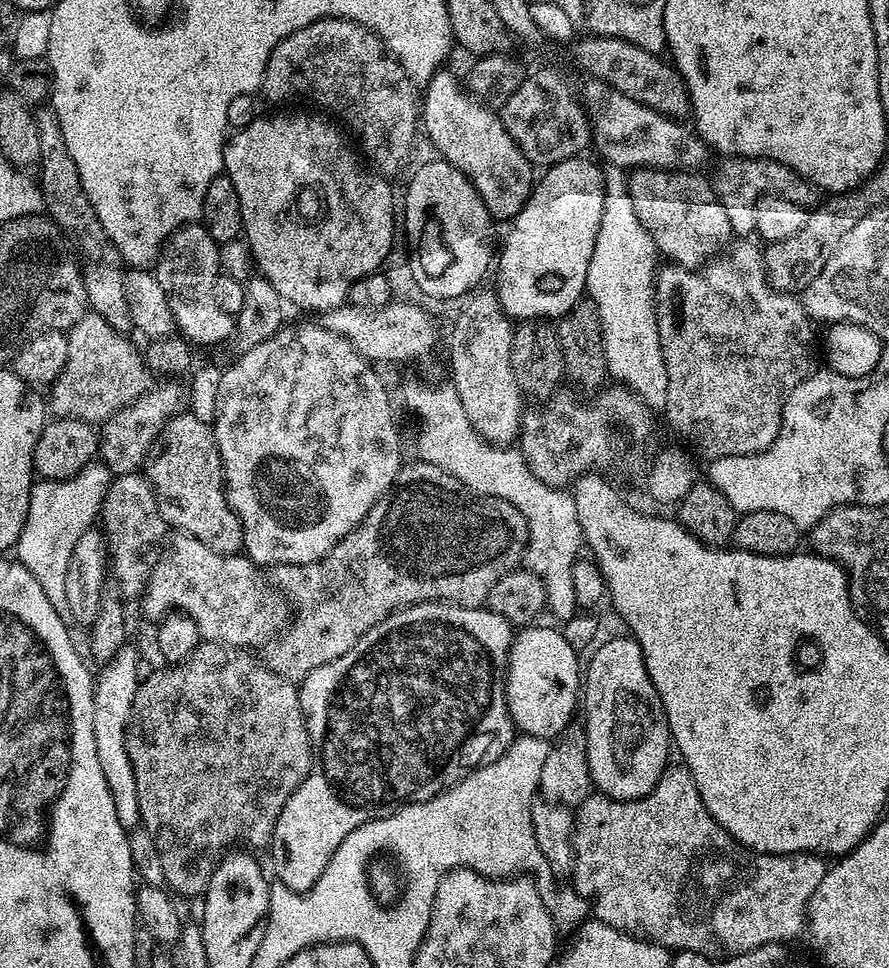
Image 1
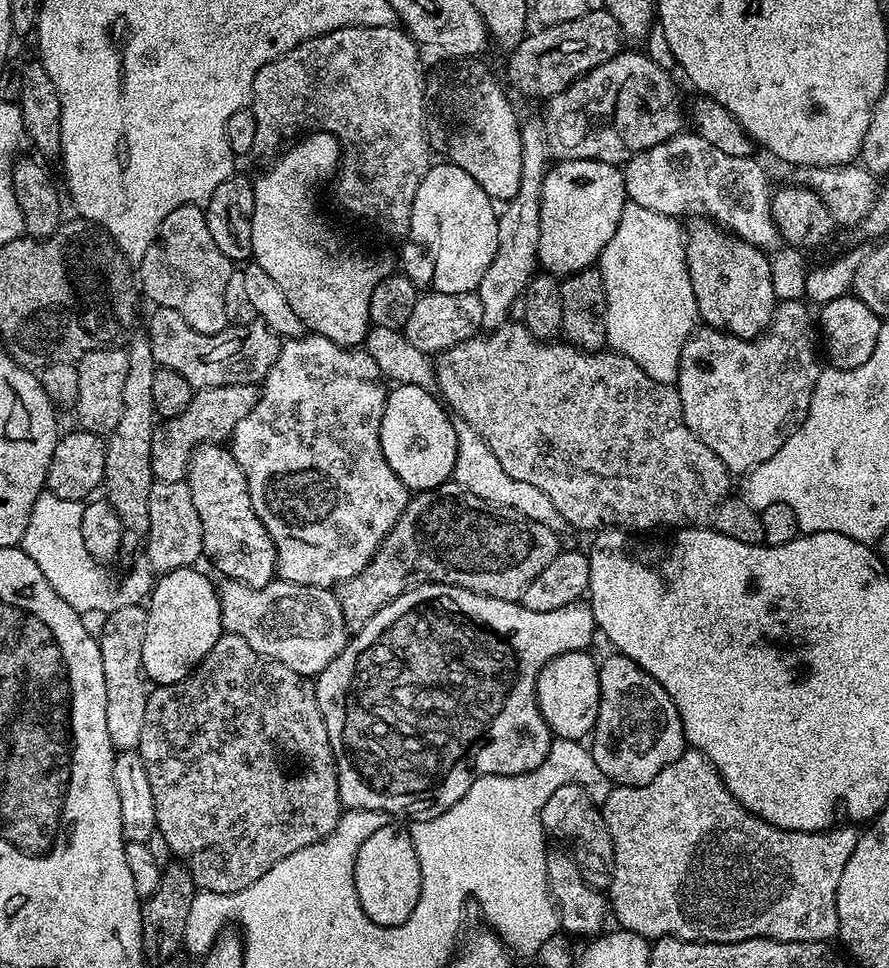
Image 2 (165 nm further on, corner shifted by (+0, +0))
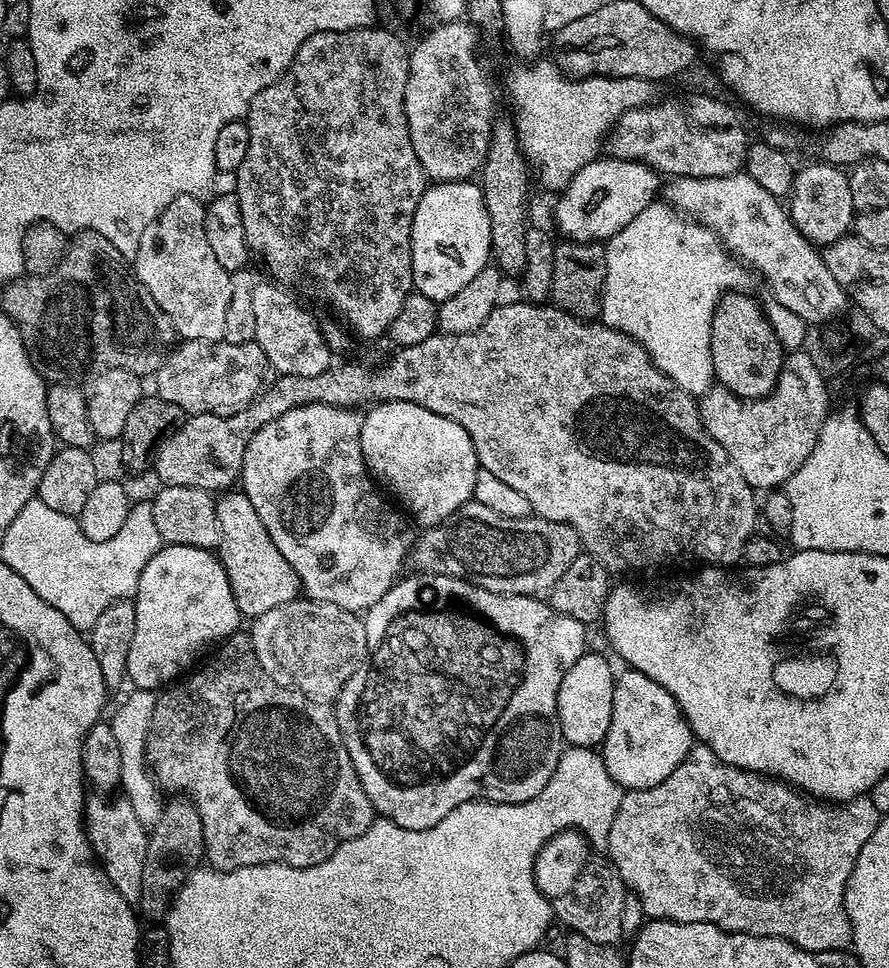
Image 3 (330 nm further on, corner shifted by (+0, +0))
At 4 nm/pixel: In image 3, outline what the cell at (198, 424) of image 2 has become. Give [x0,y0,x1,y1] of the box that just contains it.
[154,302,758,573]

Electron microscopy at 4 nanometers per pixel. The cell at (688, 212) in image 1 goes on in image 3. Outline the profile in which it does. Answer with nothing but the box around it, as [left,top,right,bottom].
[710,291,786,400]

